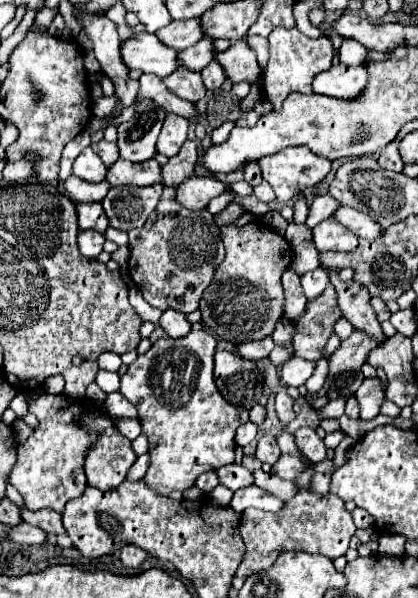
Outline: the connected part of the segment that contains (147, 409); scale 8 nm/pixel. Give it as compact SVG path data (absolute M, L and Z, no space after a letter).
M191 331L187 337L171 339L163 337L153 347L139 355L133 365L129 365L127 373L121 377L121 393L137 407L139 423L143 433L149 437L149 455L151 465L147 469L145 481L161 495L169 495L171 491L185 491L195 485L195 479L201 473L215 471L223 465L235 461L235 431L239 425L249 421L247 409L237 405L229 405L217 393L217 385L213 381L213 353L217 339L207 331Z

